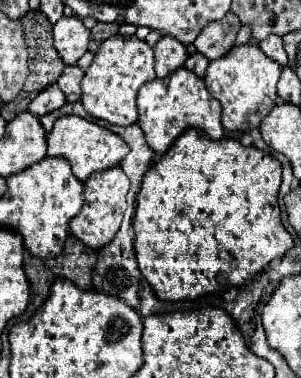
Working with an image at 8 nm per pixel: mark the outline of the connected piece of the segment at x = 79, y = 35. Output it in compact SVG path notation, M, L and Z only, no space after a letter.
M61 18L53 26L55 36L55 48L65 64L77 64L77 60L87 52L89 44L89 30L83 26L81 18Z

